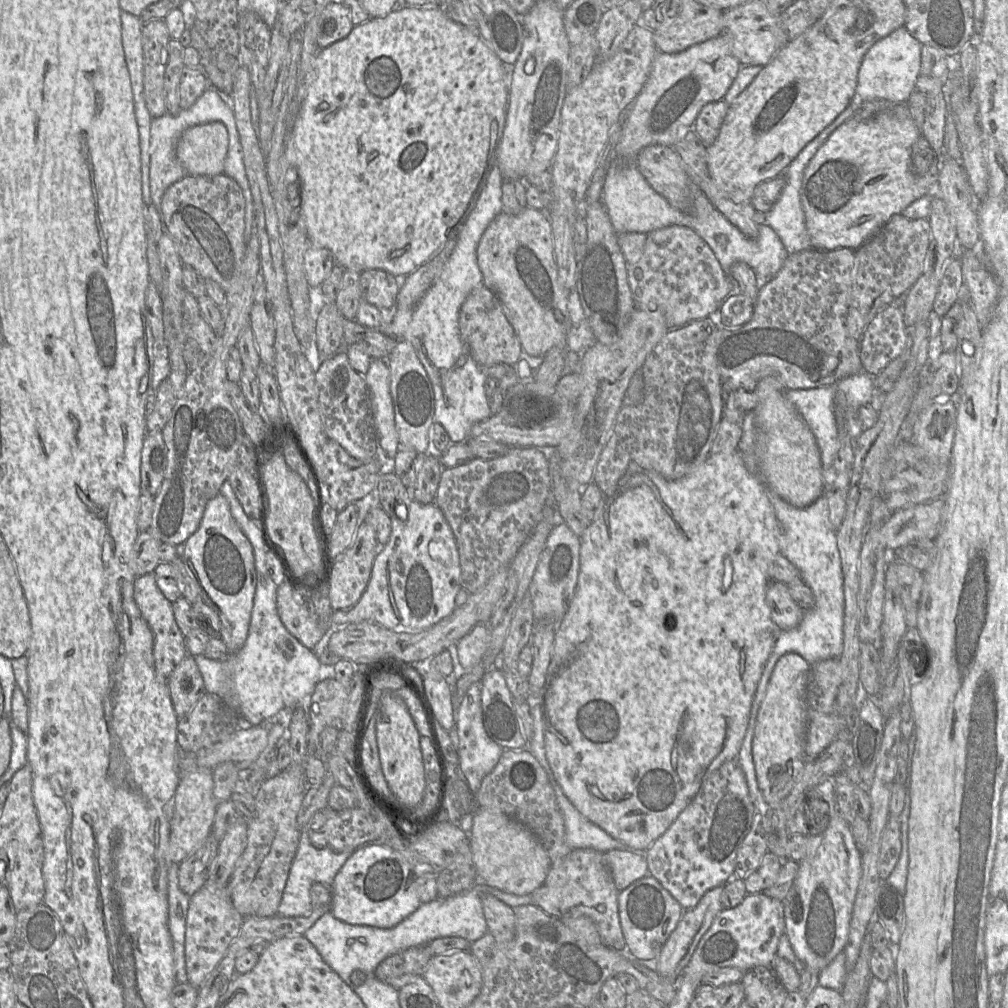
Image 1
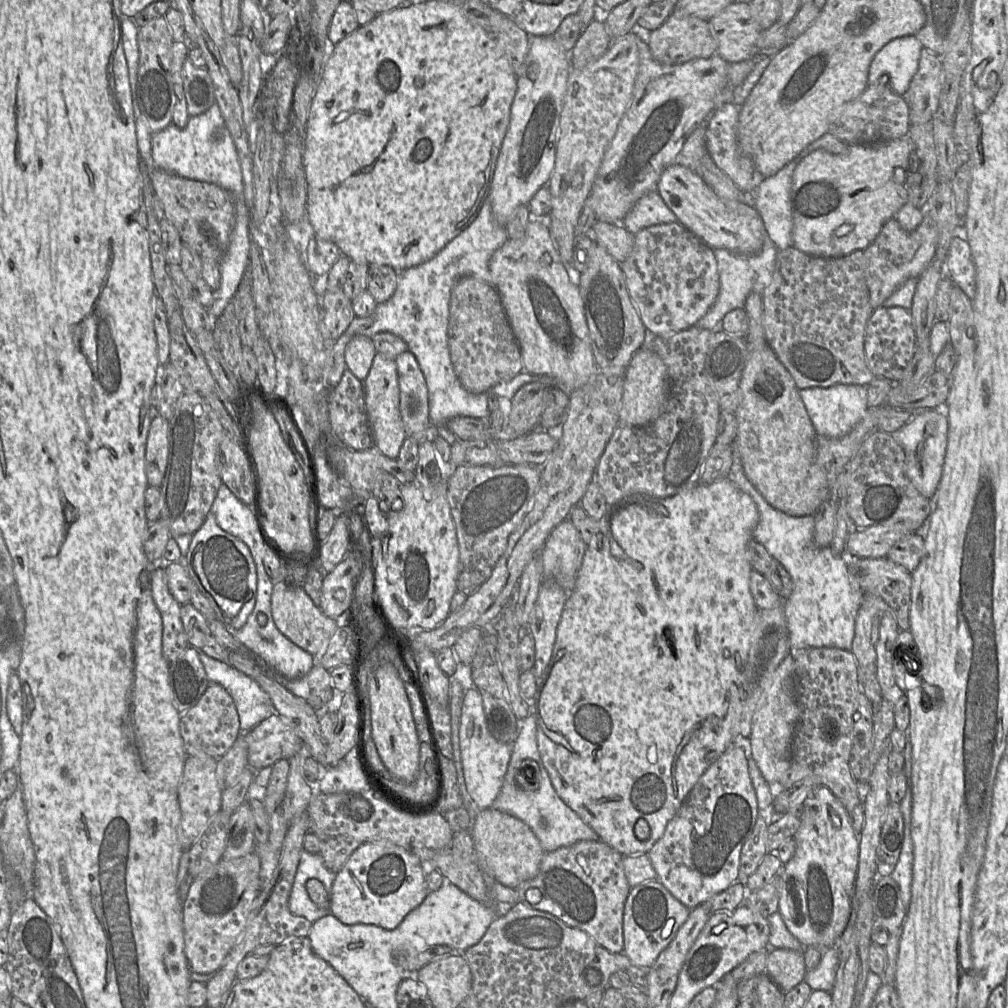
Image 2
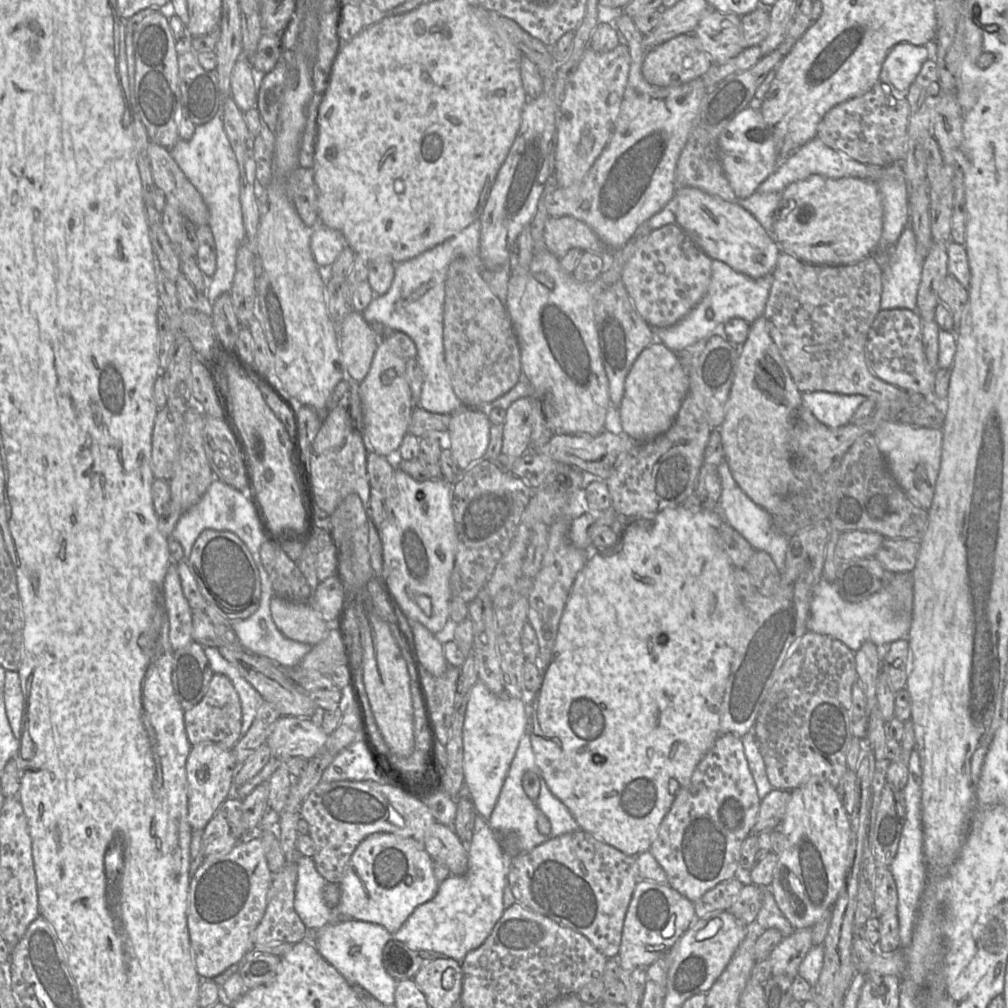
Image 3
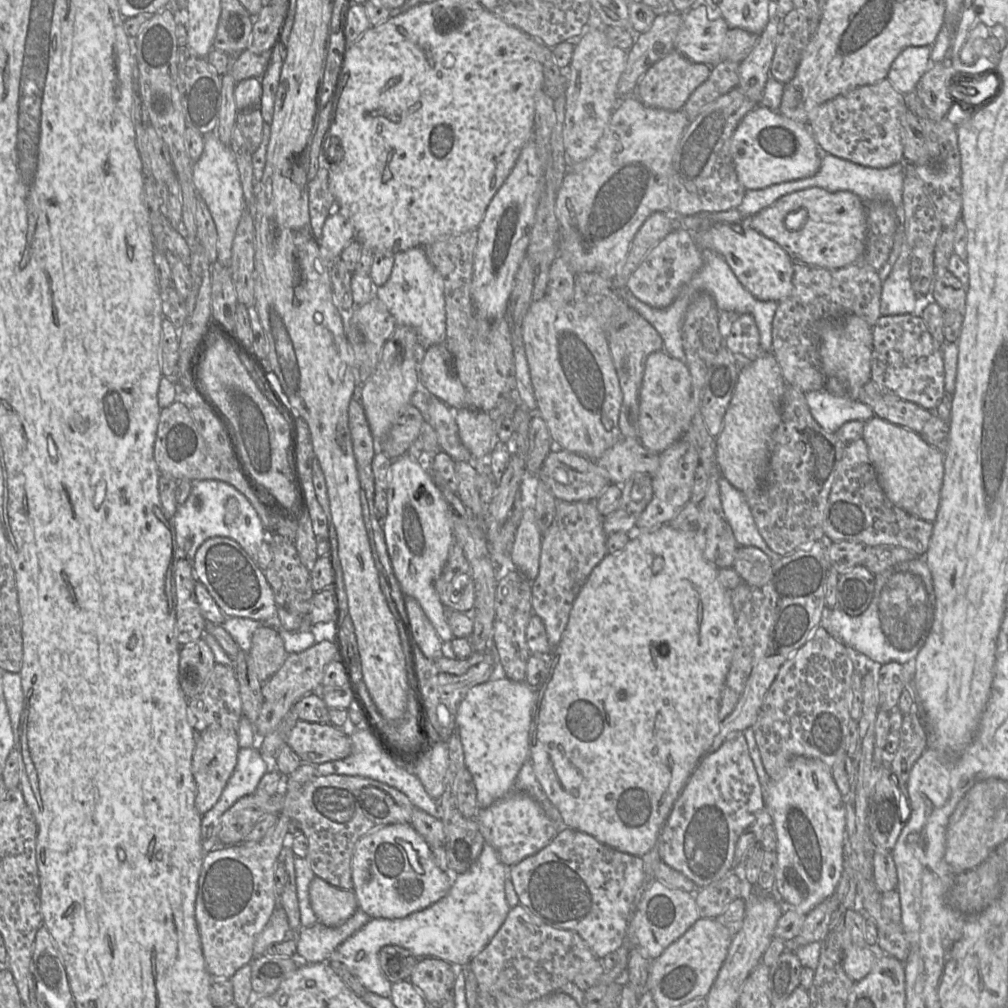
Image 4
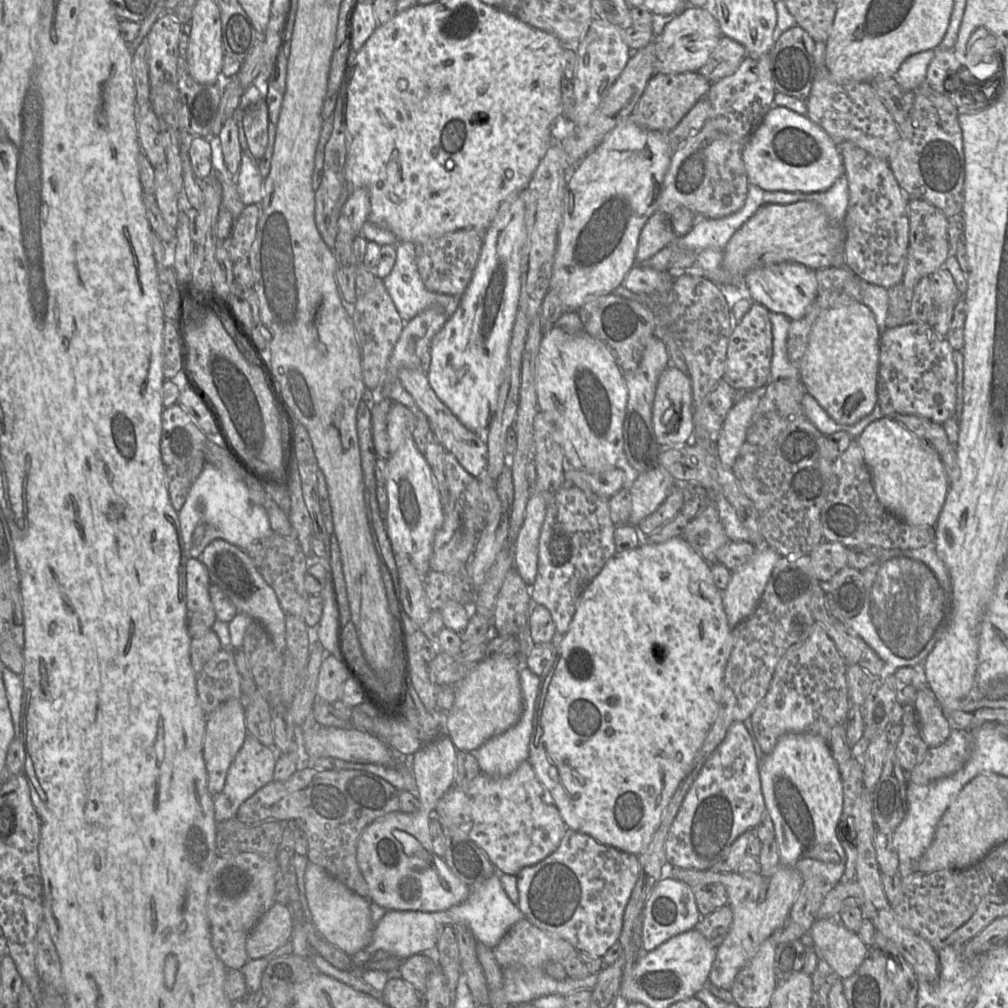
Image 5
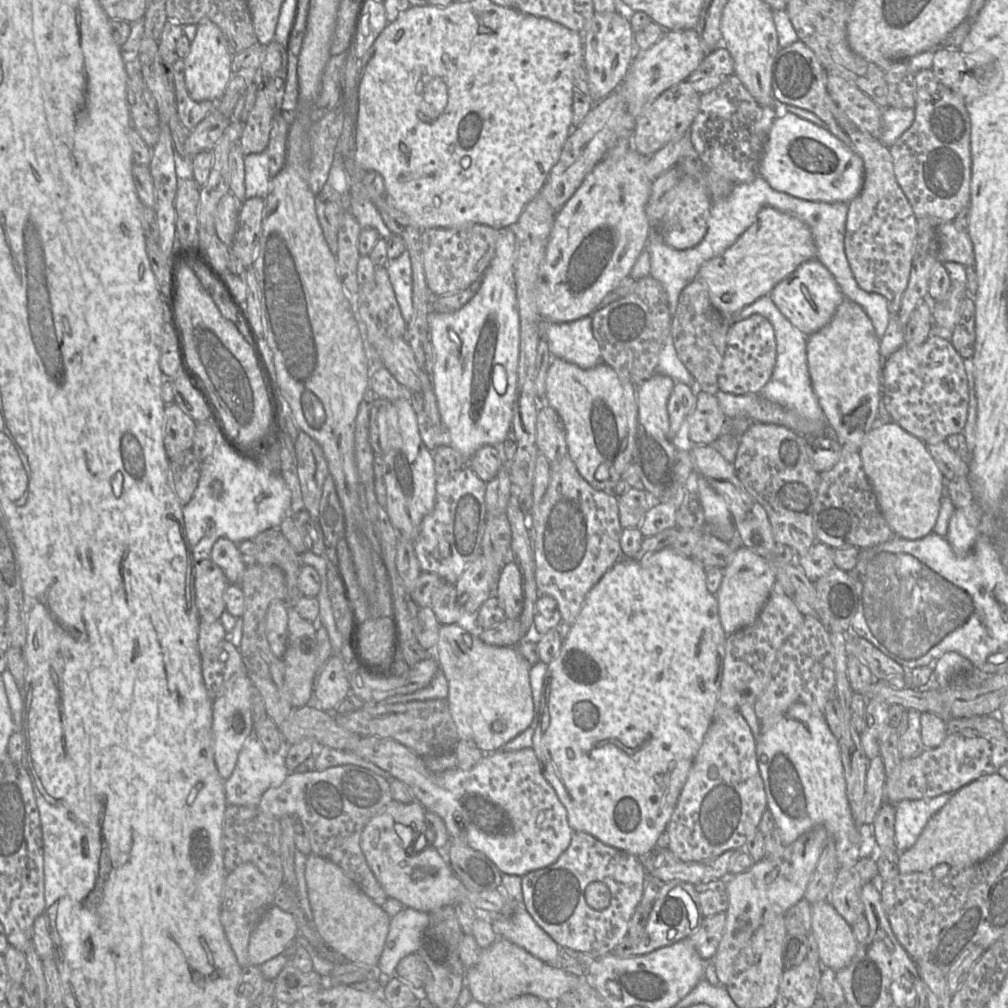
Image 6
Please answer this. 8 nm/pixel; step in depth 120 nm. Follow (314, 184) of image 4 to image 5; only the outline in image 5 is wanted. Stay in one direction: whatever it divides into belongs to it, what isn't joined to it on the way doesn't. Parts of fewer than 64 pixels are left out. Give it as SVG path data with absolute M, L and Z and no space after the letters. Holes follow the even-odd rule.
M324 162L321 183L319 185L319 188L314 193L314 218L316 227L323 241L332 250L335 246L336 237L338 234L338 218L346 200L349 197L349 194L353 189L354 188L350 187L346 179L343 177L343 171L335 172L331 169L331 167L325 165Z

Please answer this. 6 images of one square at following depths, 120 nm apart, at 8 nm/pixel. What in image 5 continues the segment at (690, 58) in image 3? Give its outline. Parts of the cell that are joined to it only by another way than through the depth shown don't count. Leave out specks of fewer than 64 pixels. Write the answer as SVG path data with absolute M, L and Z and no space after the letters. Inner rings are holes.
M699 72L678 74L655 73L647 83L642 96L632 112L631 118L642 128L670 132L696 102L707 95L711 84Z

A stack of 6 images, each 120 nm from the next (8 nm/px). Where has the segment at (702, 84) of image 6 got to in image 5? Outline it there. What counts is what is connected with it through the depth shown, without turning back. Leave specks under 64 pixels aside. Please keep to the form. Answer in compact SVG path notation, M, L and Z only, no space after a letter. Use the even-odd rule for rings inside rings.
M723 36L706 64L697 72L711 83L734 73L747 56L745 47L736 40Z

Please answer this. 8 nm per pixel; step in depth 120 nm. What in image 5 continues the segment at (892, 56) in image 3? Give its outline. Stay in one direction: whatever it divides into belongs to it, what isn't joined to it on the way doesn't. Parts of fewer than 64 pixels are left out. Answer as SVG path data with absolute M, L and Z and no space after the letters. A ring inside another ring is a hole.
M926 50L906 58L894 78L903 91L914 91L925 83L928 66L934 58L935 50Z

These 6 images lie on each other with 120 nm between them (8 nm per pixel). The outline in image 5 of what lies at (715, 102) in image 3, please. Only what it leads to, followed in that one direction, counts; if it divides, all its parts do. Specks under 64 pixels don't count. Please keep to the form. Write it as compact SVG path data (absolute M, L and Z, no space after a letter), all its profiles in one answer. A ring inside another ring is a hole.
M706 121L703 128L674 148L669 168L665 174L658 201L658 210L667 215L674 209L684 206L693 211L697 217L718 219L738 211L745 203L749 181L742 159L742 146L728 135L717 130Z

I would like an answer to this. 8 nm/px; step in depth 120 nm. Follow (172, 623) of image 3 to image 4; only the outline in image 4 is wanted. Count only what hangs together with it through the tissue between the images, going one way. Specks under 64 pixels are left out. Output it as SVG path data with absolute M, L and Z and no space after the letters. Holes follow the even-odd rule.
M188 559L176 562L174 574L176 596L176 638L181 646L202 638L207 621L195 596L196 577Z

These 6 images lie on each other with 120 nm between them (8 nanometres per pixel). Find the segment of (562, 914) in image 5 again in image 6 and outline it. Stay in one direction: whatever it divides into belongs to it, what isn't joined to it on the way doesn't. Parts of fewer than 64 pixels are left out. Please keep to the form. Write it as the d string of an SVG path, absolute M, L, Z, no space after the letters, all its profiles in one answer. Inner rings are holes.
M573 831L568 848L553 864L521 877L522 905L559 947L582 952L594 959L602 957L611 953L627 935L629 921L641 901L645 885L645 869L641 858L605 845L586 832ZM592 882L601 882L610 891L609 906L603 910L594 910L585 903L584 891Z

